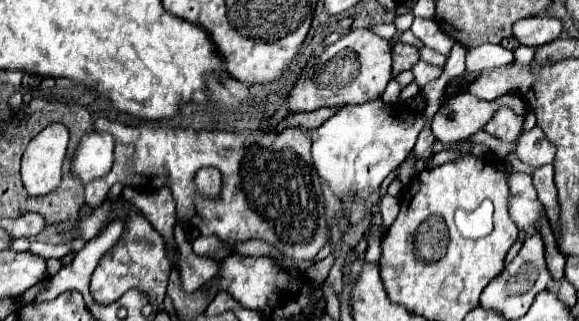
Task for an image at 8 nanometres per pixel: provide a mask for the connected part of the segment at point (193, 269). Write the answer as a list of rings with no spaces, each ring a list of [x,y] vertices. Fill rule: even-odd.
[[[181,225],[175,227],[175,243],[179,247],[179,272],[183,285],[187,285],[187,291],[195,291],[203,285],[203,281],[209,281],[217,273],[217,263],[211,259],[201,259],[192,250],[191,243],[186,239]]]

